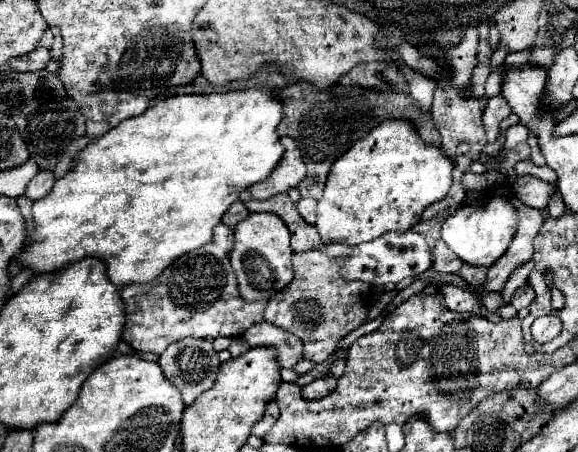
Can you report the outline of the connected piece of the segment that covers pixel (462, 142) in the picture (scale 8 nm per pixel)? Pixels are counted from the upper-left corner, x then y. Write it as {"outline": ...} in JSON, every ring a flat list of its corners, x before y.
{"outline":[[437,87,437,91,435,91,435,101,433,101,433,107,431,107,431,119,435,123,435,129,441,133,443,149,455,157,455,167,461,169,461,171,467,171,469,165,481,157,481,151,487,143,483,123,481,123,485,105,487,105,487,97,463,99,453,89,443,91,443,89]]}

